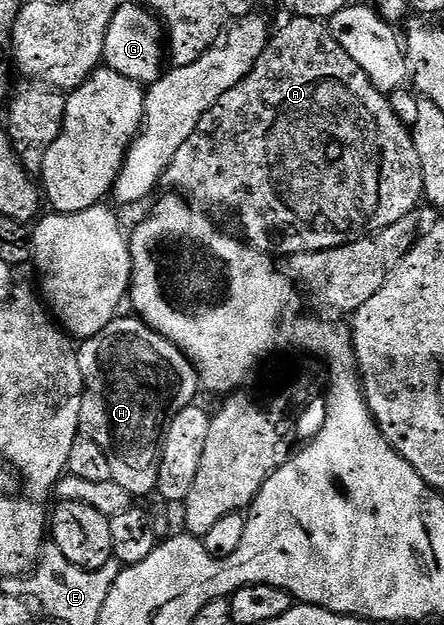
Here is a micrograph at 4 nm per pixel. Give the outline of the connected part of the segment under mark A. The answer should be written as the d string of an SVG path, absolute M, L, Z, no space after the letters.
M292 16L289 21L277 36L275 33L269 39L252 71L245 74L233 88L226 90L226 94L222 94L218 102L214 102L214 106L202 114L198 126L194 126L194 134L182 142L182 150L174 154L172 164L165 170L162 180L165 185L168 183L172 187L169 189L191 198L197 205L225 204L228 208L240 208L240 228L244 231L242 236L247 243L253 248L271 250L273 253L285 252L285 257L291 258L299 256L301 252L321 252L349 244L389 228L391 224L397 224L403 216L413 215L417 211L416 203L421 203L424 183L418 150L414 150L409 125L396 117L391 99L380 91L377 81L368 77L367 67L361 61L359 64L349 49L338 46L325 21L298 16Z

